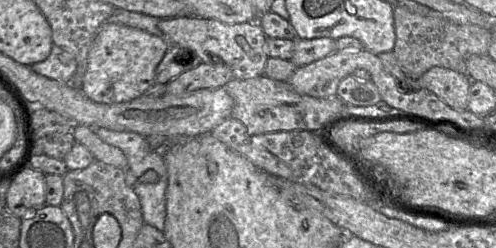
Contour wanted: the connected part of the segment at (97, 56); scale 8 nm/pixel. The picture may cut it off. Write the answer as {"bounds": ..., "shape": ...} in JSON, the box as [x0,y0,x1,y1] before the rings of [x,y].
{"bounds":[80,22,169,104],"shape":[[[105,22],[88,52],[87,70],[80,90],[90,100],[104,104],[123,103],[142,96],[155,84],[156,68],[163,59],[169,44],[164,37]]]}

